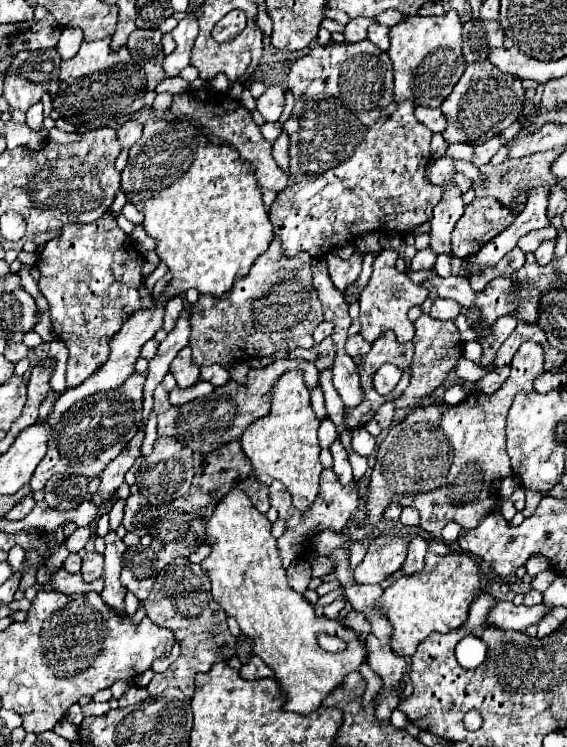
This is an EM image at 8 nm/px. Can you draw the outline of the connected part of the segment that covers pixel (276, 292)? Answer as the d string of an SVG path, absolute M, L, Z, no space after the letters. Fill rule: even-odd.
M276 238L268 252L254 262L250 274L234 284L228 296L200 296L190 308L192 332L188 346L192 348L194 364L220 364L222 368L228 368L230 364L272 356L280 350L288 352L298 346L312 348L312 332L324 318L322 304L312 286L310 260L310 256L286 258Z

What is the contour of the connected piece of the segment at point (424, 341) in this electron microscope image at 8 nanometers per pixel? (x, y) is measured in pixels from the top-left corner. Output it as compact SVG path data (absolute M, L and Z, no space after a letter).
M420 316L416 322L416 336L414 336L414 362L412 362L412 380L408 384L408 388L402 392L402 396L398 396L394 400L396 408L408 408L408 406L414 406L416 402L420 402L422 398L428 398L430 394L434 394L444 378L454 370L458 358L462 356L462 342L460 342L460 336L458 336L458 330L454 326L452 320L448 322L438 322L438 320L430 320L430 322L424 322L424 316Z

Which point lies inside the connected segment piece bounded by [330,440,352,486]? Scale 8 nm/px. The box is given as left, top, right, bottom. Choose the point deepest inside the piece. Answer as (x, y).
(342, 469)

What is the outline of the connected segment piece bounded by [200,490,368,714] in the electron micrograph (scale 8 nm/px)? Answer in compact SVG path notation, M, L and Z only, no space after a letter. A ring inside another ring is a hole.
M230 490L218 502L212 518L206 524L206 544L210 546L210 554L200 566L202 566L204 574L210 578L214 602L218 602L222 606L226 616L230 616L238 622L244 636L254 640L254 654L260 656L272 668L276 680L280 682L282 690L288 696L288 702L284 704L284 708L290 712L296 712L296 714L310 714L322 704L322 700L336 686L342 684L346 674L356 672L360 668L360 664L364 664L368 648L364 650L364 644L358 640L356 632L344 628L338 620L330 620L326 616L318 618L314 612L314 606L310 602L306 602L302 594L294 592L288 586L286 570L282 568L278 548L276 548L276 538L270 534L270 528L272 528L272 524L268 522L268 518L254 508L250 498L242 490ZM320 632L342 636L348 642L348 648L338 654L322 650L316 640L316 636Z

